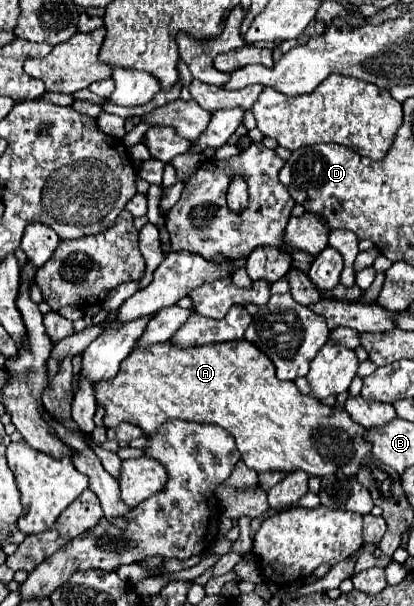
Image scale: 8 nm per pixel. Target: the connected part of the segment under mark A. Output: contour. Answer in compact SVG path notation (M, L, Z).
M158 342L148 348L134 348L122 362L116 378L94 384L96 404L104 408L104 426L114 428L120 422L136 424L144 434L154 434L166 420L180 418L188 422L216 424L234 436L236 448L244 464L256 472L294 472L304 470L310 476L326 476L338 468L344 474L354 476L360 468L362 456L370 454L370 444L362 438L364 426L358 426L346 410L326 406L312 396L298 392L294 382L280 382L276 378L274 364L252 342L218 342L218 346L190 346L190 350L178 350L172 342Z

